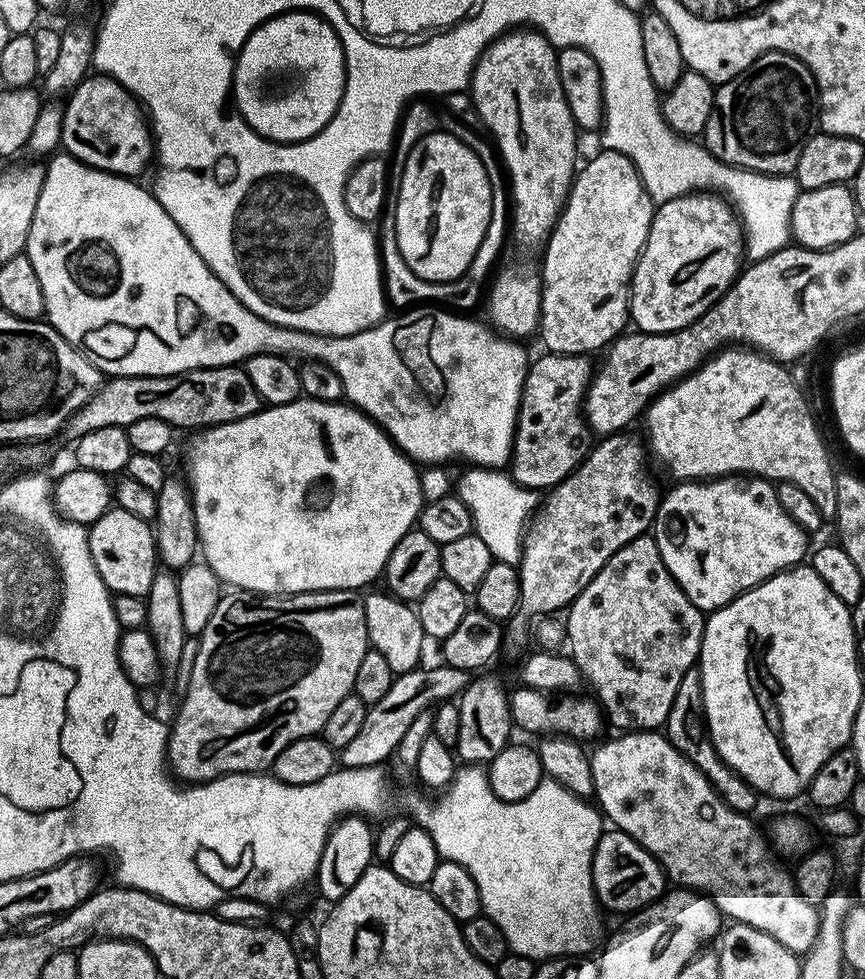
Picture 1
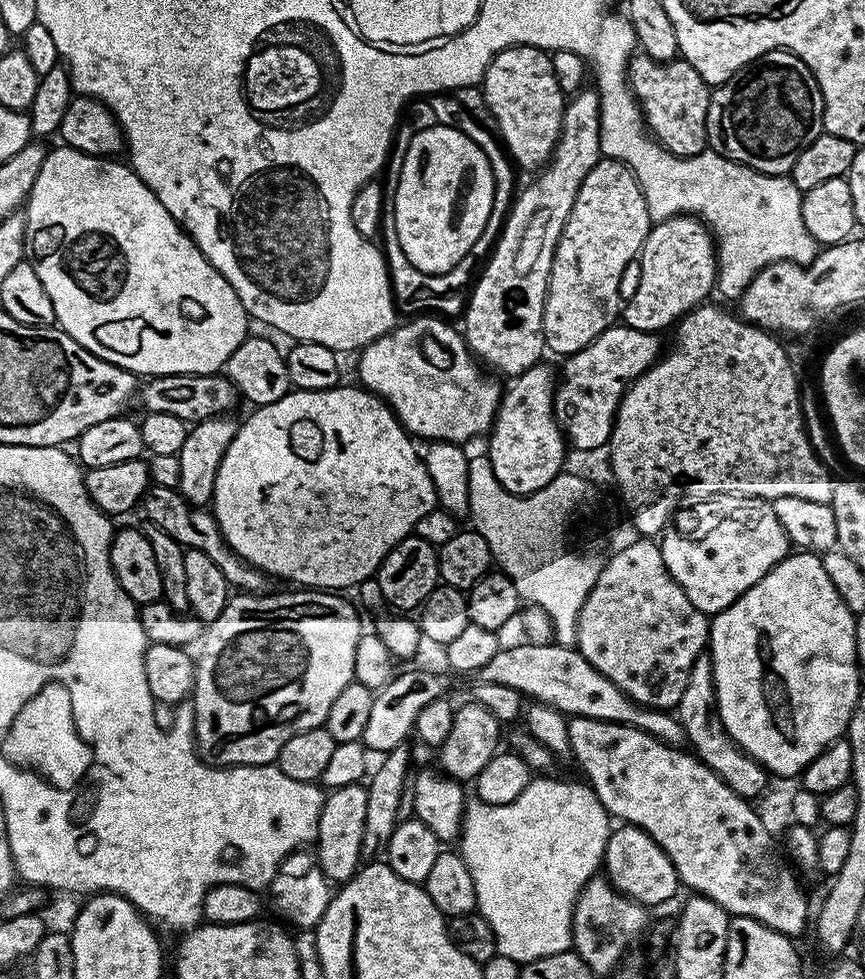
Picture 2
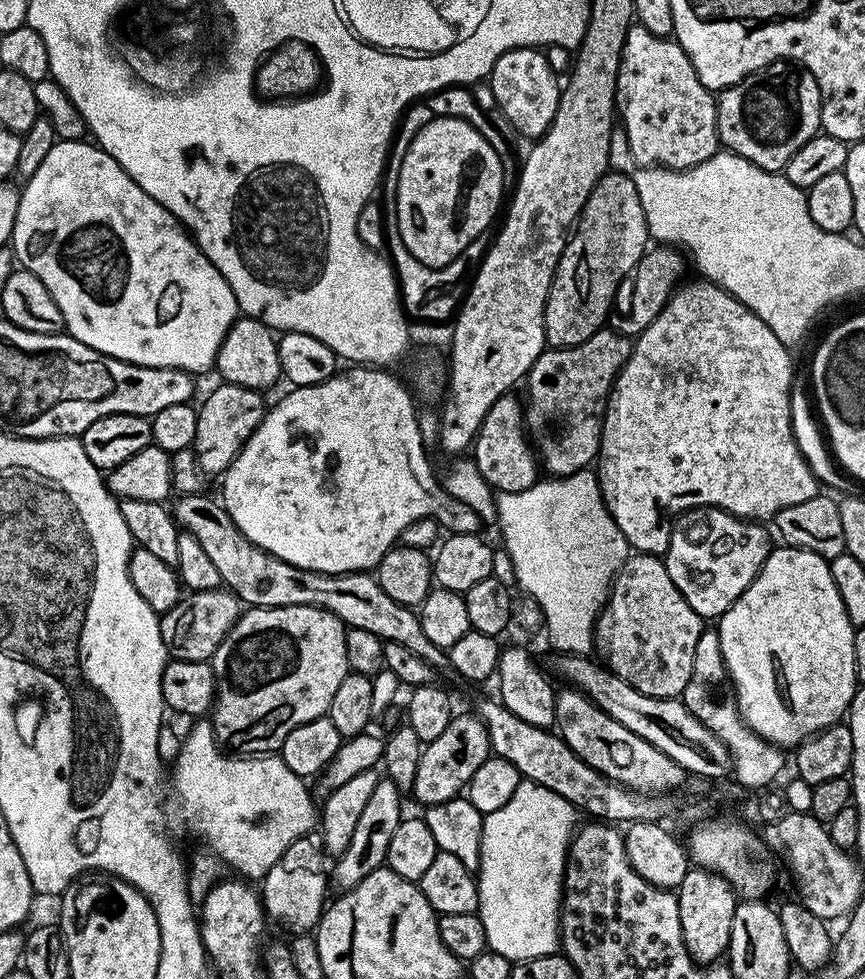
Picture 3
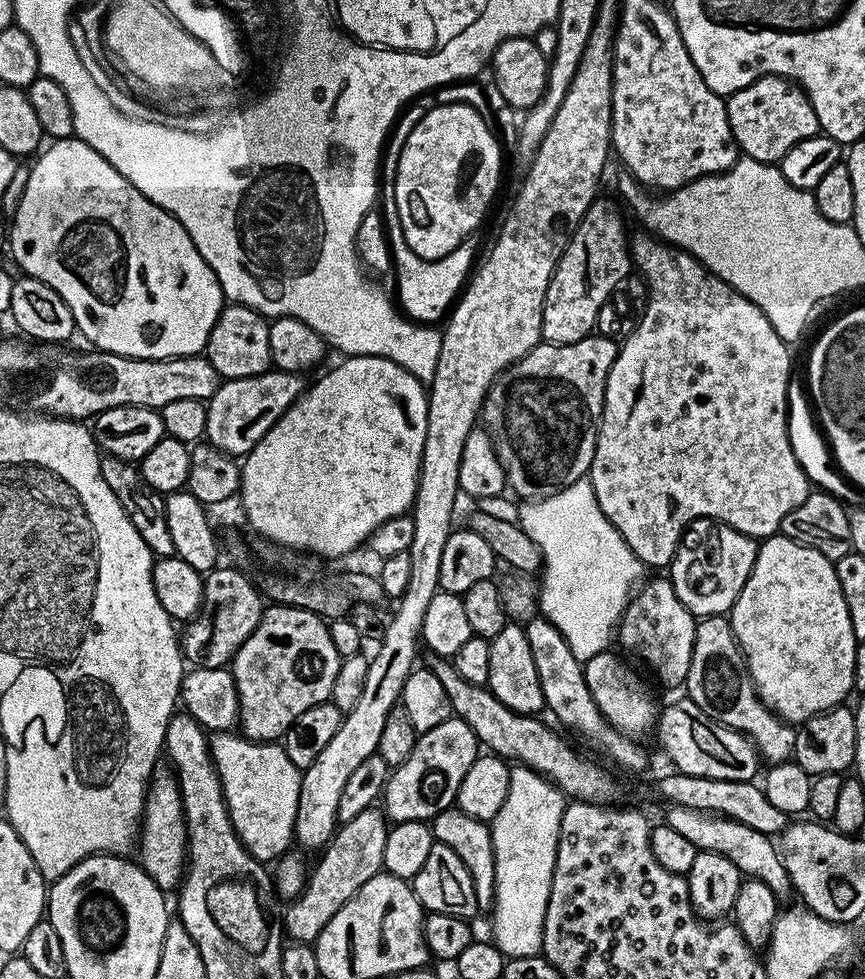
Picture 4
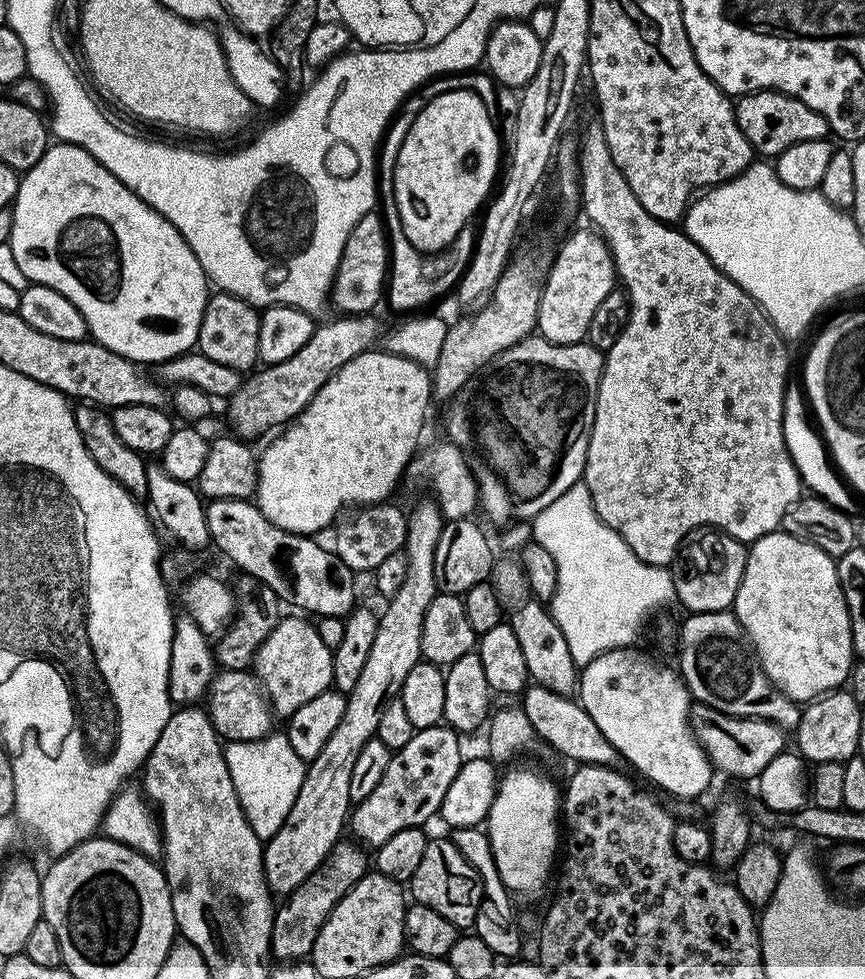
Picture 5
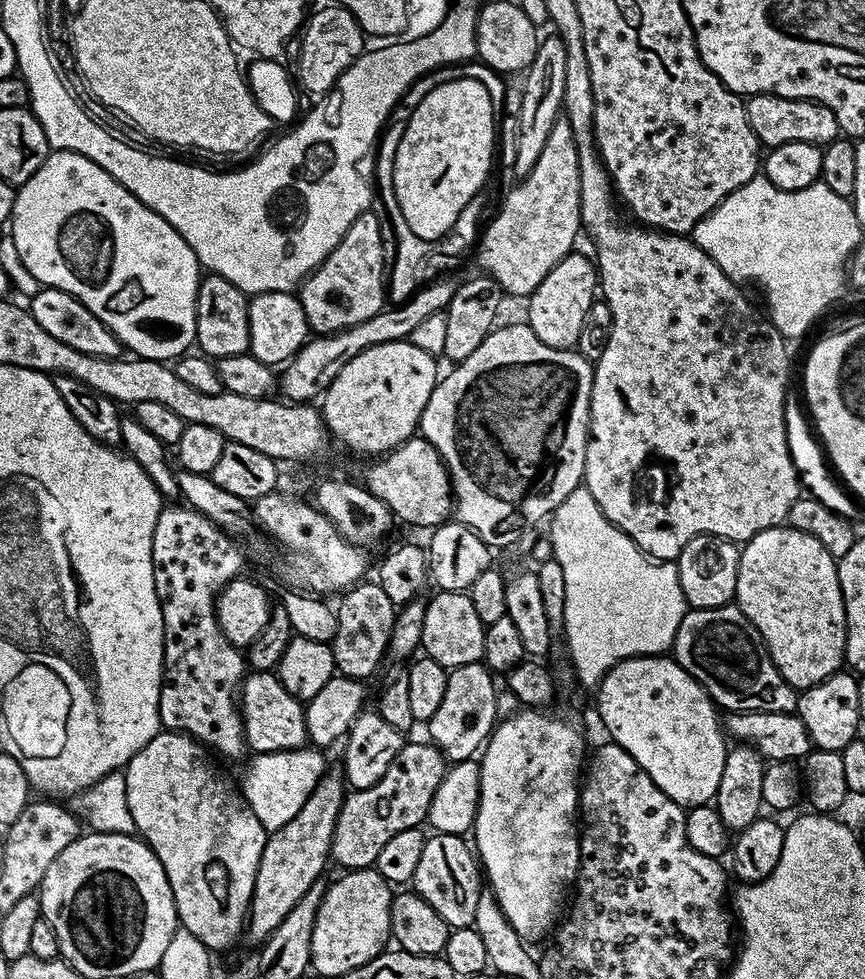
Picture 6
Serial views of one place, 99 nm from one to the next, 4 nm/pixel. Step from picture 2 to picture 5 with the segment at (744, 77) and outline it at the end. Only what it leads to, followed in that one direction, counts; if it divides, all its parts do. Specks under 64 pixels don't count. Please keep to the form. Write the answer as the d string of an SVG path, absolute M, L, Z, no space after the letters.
M775 90L749 92L739 97L734 107L738 126L742 134L746 134L753 153L760 155L761 152L764 155L761 157L764 158L775 158L798 142L825 139L830 132L822 114L810 110L810 106L806 106L795 96L787 96L785 92Z

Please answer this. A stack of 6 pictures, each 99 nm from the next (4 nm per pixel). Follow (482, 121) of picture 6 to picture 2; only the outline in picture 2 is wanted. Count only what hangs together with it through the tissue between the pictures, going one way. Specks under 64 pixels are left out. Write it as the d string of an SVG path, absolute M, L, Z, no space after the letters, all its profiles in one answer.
M437 122L426 130L414 134L402 162L398 178L398 190L394 198L394 222L402 254L418 270L426 274L442 274L450 271L462 258L471 256L478 238L486 232L486 222L494 206L494 174L486 154L482 154L479 143L471 140L460 128L451 128Z

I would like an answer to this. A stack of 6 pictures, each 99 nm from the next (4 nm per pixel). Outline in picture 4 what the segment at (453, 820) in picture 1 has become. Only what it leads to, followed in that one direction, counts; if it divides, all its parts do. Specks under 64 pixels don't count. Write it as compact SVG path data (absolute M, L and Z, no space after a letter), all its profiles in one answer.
M516 766L511 769L512 781L510 782L510 790L506 794L506 802L502 802L502 810L498 810L498 814L490 821L492 829L492 841L494 842L494 886L496 887L496 898L492 901L490 915L492 915L492 936L497 948L504 953L505 957L514 956L538 956L541 955L544 946L544 919L546 918L546 906L550 898L550 886L554 878L554 862L558 854L558 838L560 837L560 823L562 822L562 814L566 797L554 785L551 780L545 779L532 768Z

